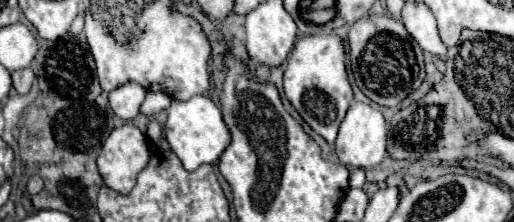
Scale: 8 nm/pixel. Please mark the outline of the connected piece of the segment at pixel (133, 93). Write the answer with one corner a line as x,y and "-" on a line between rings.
128,82
116,90
110,92
110,106
114,110
114,114
126,122
134,120
140,112
140,104
144,102
146,90
140,84

